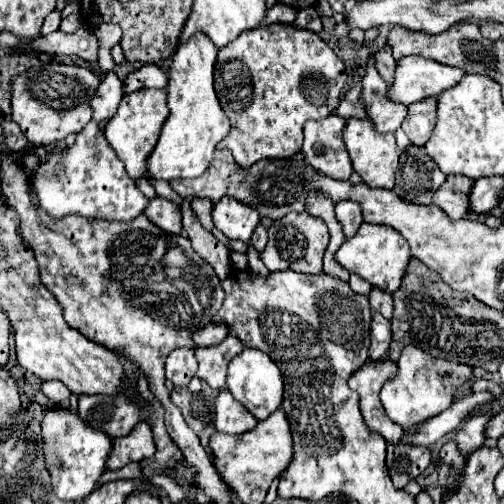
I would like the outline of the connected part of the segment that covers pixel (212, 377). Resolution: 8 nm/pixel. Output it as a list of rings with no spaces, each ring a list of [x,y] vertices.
[[[226,336],[224,342],[216,346],[206,346],[206,348],[196,348],[196,358],[198,358],[198,378],[204,380],[212,388],[222,388],[226,384],[226,366],[228,362],[242,352],[244,346],[236,336]]]

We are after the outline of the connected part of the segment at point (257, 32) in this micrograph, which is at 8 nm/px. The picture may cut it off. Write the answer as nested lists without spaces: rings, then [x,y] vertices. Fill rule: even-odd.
[[[270,24],[242,32],[234,42],[218,50],[214,68],[214,88],[222,110],[230,118],[232,130],[218,148],[228,148],[240,166],[250,166],[260,158],[288,158],[302,148],[302,128],[306,120],[320,120],[334,112],[340,92],[346,84],[346,68],[342,60],[326,46],[326,42],[304,28],[292,24]]]

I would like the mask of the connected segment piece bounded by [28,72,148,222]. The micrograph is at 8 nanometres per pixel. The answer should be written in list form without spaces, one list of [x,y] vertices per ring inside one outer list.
[[[108,72],[96,94],[90,100],[94,116],[88,126],[76,136],[76,142],[68,148],[52,148],[52,152],[38,164],[28,176],[28,188],[38,198],[38,206],[52,218],[62,220],[70,214],[80,214],[96,220],[130,222],[144,214],[148,198],[136,188],[134,180],[126,174],[118,154],[108,144],[102,122],[112,118],[122,100],[122,82],[114,72]]]

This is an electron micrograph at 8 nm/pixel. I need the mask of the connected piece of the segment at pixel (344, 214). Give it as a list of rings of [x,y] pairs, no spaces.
[[[348,202],[336,204],[336,218],[342,224],[346,238],[356,236],[360,224],[364,222],[364,220],[360,220],[360,208],[356,208],[356,204],[348,204]]]

